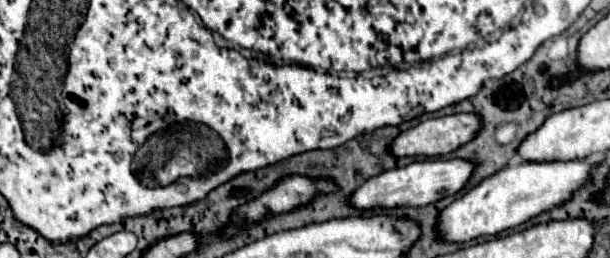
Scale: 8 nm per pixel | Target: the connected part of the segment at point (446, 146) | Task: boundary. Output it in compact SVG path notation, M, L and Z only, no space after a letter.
M454 113L454 115L446 115L446 117L438 117L438 119L426 119L420 125L402 131L396 139L390 141L388 151L394 157L438 157L438 155L448 155L452 151L456 151L460 145L464 145L466 141L474 139L474 133L478 133L478 129L482 127L482 121L476 113Z

